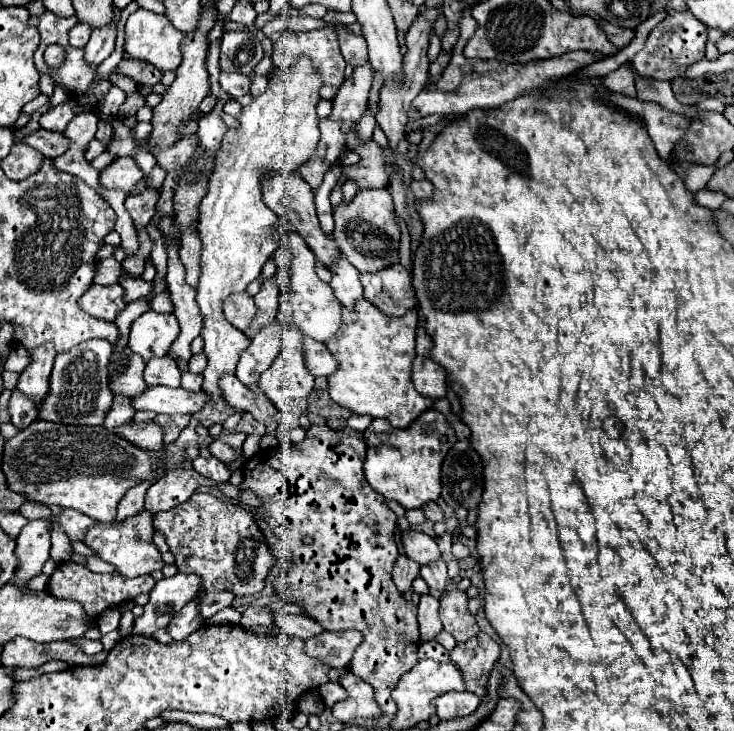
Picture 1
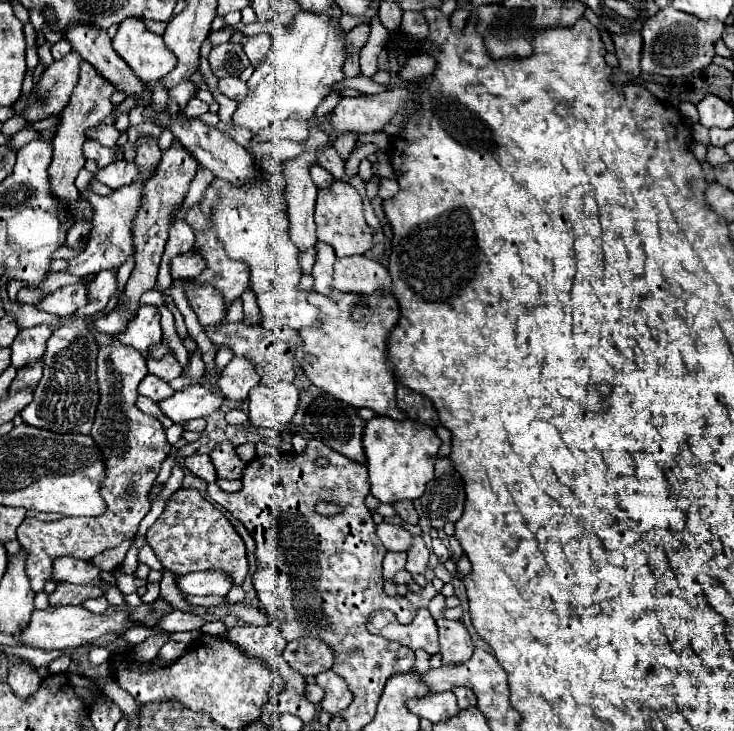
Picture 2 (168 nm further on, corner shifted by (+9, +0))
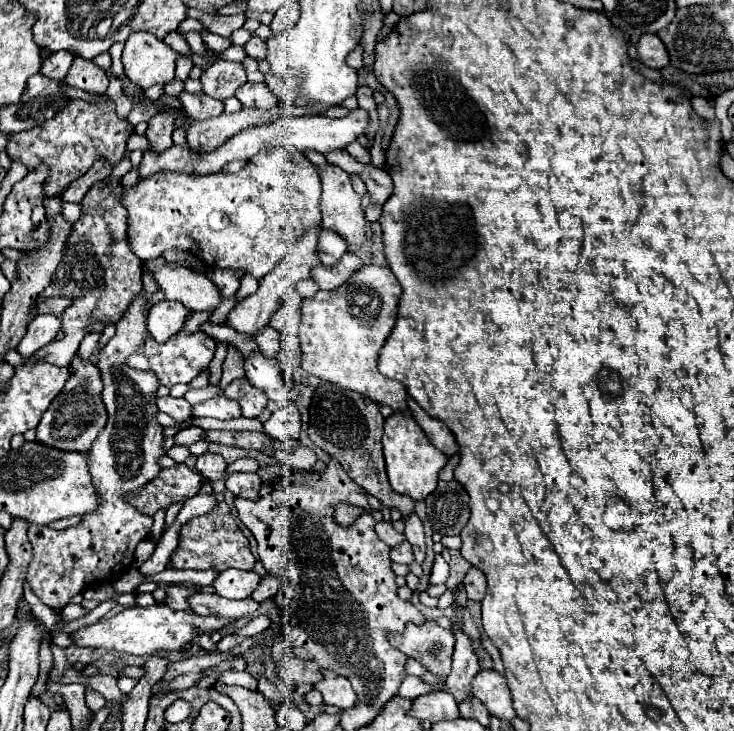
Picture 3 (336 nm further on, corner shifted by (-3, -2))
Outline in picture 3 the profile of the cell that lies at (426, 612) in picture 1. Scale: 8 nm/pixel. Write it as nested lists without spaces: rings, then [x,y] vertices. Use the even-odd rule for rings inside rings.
[[[426,621],[420,627],[410,623],[404,633],[390,635],[388,641],[392,647],[420,661],[426,671],[436,675],[438,685],[446,683],[454,653],[454,635],[450,629],[438,627],[434,621]]]

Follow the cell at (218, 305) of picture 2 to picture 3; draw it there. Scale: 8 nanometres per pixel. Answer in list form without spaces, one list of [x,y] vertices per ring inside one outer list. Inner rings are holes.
[[[156,257],[144,261],[142,269],[154,277],[158,289],[168,301],[180,301],[192,311],[212,311],[220,303],[218,287],[206,275],[194,273],[184,265]]]

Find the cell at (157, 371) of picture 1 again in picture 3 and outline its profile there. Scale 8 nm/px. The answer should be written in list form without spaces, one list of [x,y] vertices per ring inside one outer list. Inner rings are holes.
[[[162,397],[162,399],[156,399],[156,405],[158,405],[158,409],[162,413],[170,415],[176,421],[186,421],[186,419],[192,417],[192,405],[184,397],[180,397],[180,399],[176,399],[176,397]]]

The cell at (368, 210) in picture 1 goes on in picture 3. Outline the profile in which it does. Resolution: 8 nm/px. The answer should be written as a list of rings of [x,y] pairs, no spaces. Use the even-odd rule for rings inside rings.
[[[334,165],[316,167],[322,183],[322,197],[320,197],[320,213],[322,213],[322,227],[340,233],[348,245],[362,245],[366,241],[366,219],[364,211],[360,209],[360,197],[350,185],[350,175]]]

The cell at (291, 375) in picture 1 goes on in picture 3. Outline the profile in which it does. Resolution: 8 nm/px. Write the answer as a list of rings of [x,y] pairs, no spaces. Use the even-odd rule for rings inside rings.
[[[290,401],[286,407],[272,411],[272,417],[264,423],[264,431],[268,437],[280,439],[282,443],[290,443],[290,441],[298,441],[300,437],[300,413],[294,405],[294,401]]]

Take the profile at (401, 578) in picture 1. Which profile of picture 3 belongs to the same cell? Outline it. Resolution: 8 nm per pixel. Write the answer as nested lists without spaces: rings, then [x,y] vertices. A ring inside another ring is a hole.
[[[402,541],[400,545],[392,547],[390,549],[390,559],[396,561],[396,563],[404,563],[404,565],[410,565],[414,561],[414,555],[412,555],[412,549],[408,545],[408,541]]]

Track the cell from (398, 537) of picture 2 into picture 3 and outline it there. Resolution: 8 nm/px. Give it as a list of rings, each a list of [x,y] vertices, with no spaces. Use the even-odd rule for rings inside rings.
[[[380,521],[380,523],[376,523],[374,531],[376,531],[376,535],[378,535],[388,547],[396,547],[398,541],[404,539],[404,533],[398,533],[398,531],[392,527],[390,521]]]

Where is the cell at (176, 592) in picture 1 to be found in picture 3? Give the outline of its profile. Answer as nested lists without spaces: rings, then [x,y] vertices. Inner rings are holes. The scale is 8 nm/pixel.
[[[226,569],[214,581],[214,589],[220,597],[228,599],[246,599],[260,583],[260,575],[254,571],[240,571],[240,569]]]

